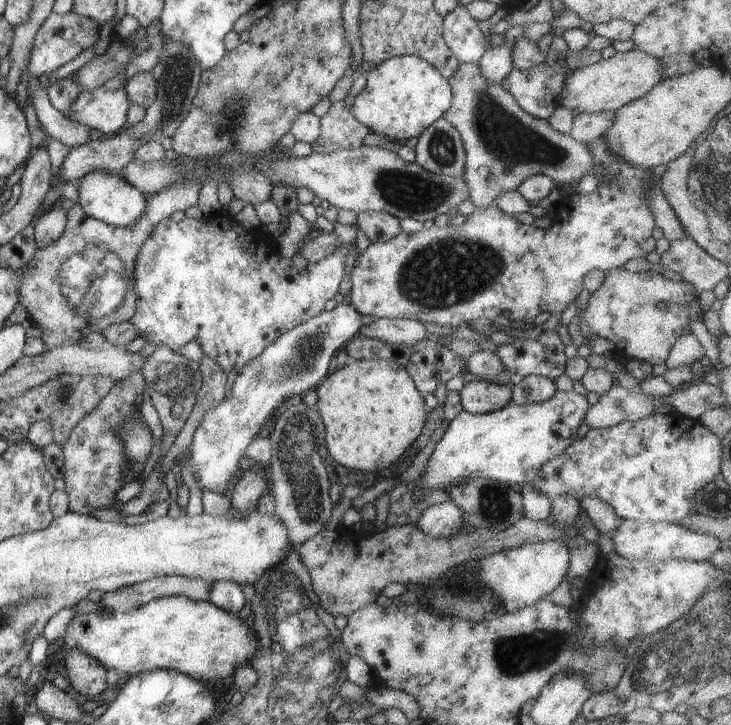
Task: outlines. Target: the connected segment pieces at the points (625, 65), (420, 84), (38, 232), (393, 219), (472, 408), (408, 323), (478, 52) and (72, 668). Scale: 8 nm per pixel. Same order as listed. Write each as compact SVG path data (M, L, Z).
M634 48L630 52L618 52L612 58L598 60L586 67L574 67L574 72L568 76L557 98L557 105L572 110L573 114L603 111L616 113L622 106L645 96L662 80L664 80L662 58L650 56Z
M394 56L383 61L367 76L368 82L356 96L351 112L360 124L392 141L418 139L432 122L443 117L451 108L453 93L449 80L418 56Z
M58 203L40 214L33 224L38 249L56 242L64 233L66 224L67 212Z
M362 212L357 217L357 226L370 239L371 243L388 242L396 234L400 234L401 220L396 216L391 216L386 212Z
M488 380L468 382L460 390L463 411L486 414L500 410L512 400L510 385L500 386Z
M375 318L369 326L362 326L358 334L386 343L410 344L413 347L428 336L426 325L412 319Z
M461 4L443 18L443 40L459 64L478 63L490 47L484 25L476 22Z
M70 649L65 657L69 684L76 691L91 699L109 685L106 683L107 668L96 658L78 649Z

